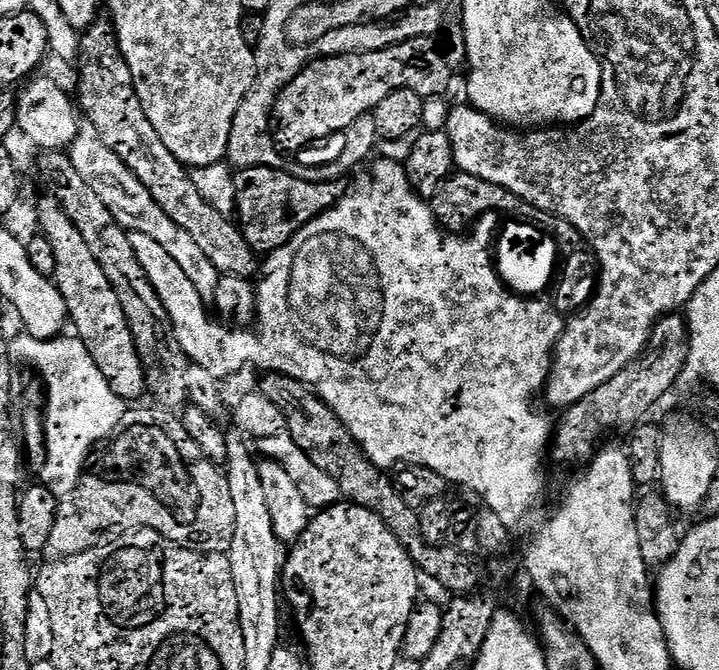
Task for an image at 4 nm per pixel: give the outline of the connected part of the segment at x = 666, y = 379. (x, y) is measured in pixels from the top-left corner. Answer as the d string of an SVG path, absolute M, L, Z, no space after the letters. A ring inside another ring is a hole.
M680 314L661 316L650 329L648 343L635 360L629 360L621 372L614 374L610 382L598 386L577 404L571 404L563 413L560 425L555 425L556 456L566 463L575 460L587 461L597 447L596 439L603 428L616 428L619 424L635 425L672 387L681 379L684 363L687 362L688 328L685 317Z

